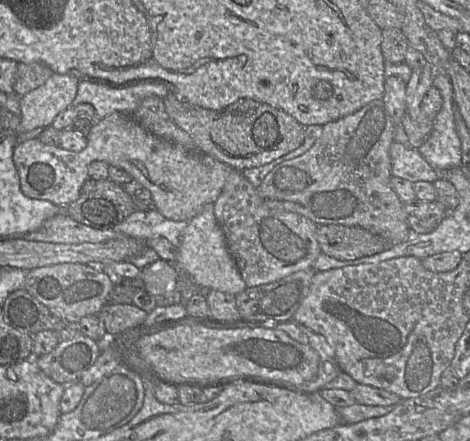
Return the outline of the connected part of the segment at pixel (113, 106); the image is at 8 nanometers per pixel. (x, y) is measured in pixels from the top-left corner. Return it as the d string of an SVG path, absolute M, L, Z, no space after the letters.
M80 80L72 105L92 104L96 110L96 121L100 121L114 112L131 114L143 99L150 96L164 99L169 91L170 87L163 82L108 85Z

